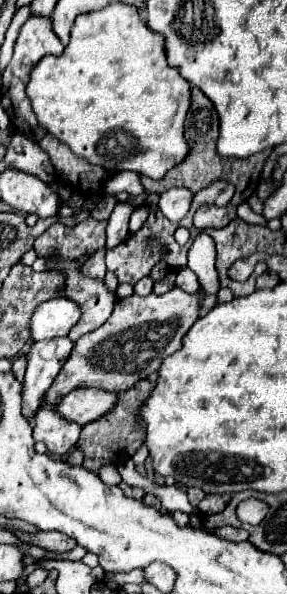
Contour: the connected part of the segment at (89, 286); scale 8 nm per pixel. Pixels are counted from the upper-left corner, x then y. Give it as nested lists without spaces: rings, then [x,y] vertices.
[[[49,254],[49,256],[45,256],[45,260],[47,260],[47,270],[49,272],[63,272],[65,274],[65,298],[77,302],[79,308],[81,308],[81,318],[79,318],[79,322],[69,332],[71,342],[75,342],[79,336],[99,328],[101,324],[105,324],[105,320],[111,316],[115,300],[117,300],[117,296],[105,286],[105,280],[93,280],[91,276],[85,276],[81,272],[81,266],[75,260],[61,258],[57,254]]]

